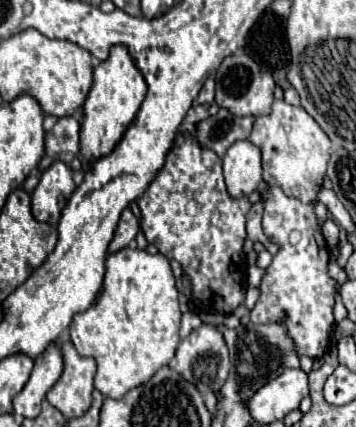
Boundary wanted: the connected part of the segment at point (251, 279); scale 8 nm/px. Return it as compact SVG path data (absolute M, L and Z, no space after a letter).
M256 265L249 266L245 272L245 283L247 289L258 287L262 280L262 276L264 276L265 273L265 269L258 268Z

